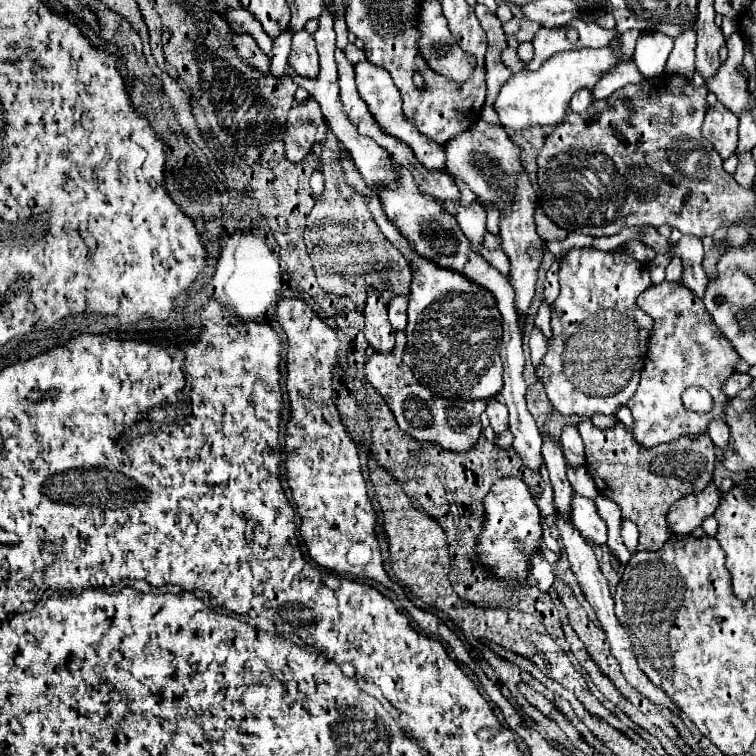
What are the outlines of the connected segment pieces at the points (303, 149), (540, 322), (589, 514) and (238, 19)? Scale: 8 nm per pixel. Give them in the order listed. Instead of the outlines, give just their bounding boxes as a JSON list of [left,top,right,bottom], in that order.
[[285,98,327,162],[535,301,552,340],[571,494,607,544],[227,8,271,56]]

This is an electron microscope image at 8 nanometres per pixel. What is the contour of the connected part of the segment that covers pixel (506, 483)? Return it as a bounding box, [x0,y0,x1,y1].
[477,476,541,578]

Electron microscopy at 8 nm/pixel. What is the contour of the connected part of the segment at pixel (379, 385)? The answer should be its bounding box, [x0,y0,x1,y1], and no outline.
[365,332,485,450]

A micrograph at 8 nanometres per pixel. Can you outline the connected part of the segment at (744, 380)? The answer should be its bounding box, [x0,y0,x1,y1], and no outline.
[725,372,751,396]

